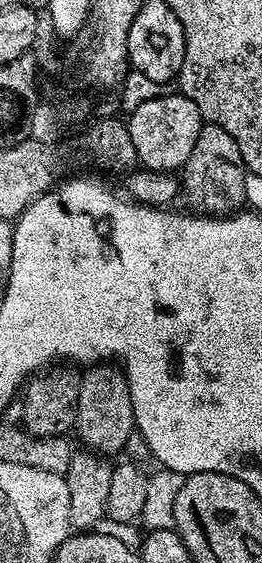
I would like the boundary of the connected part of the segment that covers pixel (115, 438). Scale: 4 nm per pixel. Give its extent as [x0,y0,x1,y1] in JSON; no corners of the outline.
[74,365,135,457]

